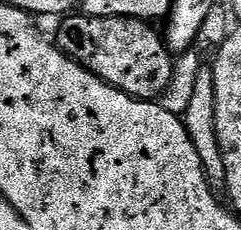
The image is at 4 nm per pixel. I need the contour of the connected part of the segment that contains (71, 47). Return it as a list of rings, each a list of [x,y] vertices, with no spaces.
[[[69,16],[57,30],[55,45],[70,60],[90,70],[108,86],[122,90],[133,98],[160,99],[160,94],[173,82],[173,58],[164,37],[140,18],[90,18]]]

